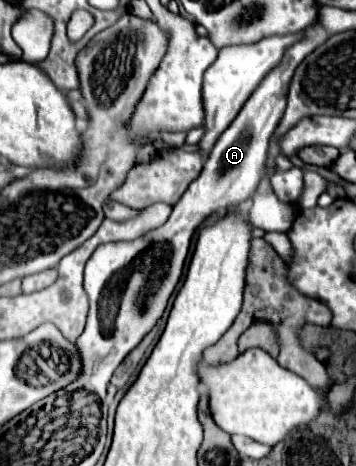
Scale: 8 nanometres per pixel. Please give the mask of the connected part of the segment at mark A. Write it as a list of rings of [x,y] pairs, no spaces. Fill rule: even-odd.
[[[310,24],[308,36],[300,40],[300,44],[292,44],[288,52],[284,52],[284,60],[260,82],[260,88],[252,92],[246,100],[234,122],[214,144],[208,160],[200,176],[188,186],[188,192],[172,206],[170,218],[156,230],[144,234],[132,242],[112,242],[98,246],[84,270],[84,288],[90,298],[88,322],[82,336],[76,340],[76,348],[80,352],[80,360],[84,360],[84,372],[80,372],[80,380],[62,388],[64,396],[68,392],[76,392],[76,388],[84,388],[84,392],[100,394],[96,398],[104,398],[106,386],[118,368],[118,364],[126,358],[130,350],[134,350],[140,340],[154,328],[158,318],[164,314],[168,298],[172,296],[182,270],[184,260],[188,256],[190,240],[196,228],[216,212],[226,212],[228,208],[236,208],[244,200],[248,200],[258,182],[264,176],[264,164],[268,158],[268,144],[276,124],[286,108],[288,86],[294,76],[296,66],[314,52],[322,42],[326,42],[328,34],[320,24]]]

